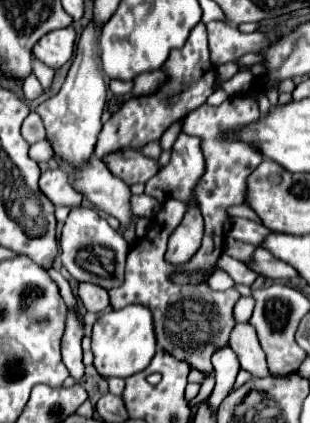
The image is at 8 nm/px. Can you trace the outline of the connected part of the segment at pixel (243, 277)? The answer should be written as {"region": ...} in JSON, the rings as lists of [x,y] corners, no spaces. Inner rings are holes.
{"region":[[[221,255],[221,257],[217,259],[217,269],[223,269],[225,273],[229,273],[235,283],[251,285],[251,283],[257,279],[257,273],[249,271],[249,269],[245,267],[245,263],[241,263],[241,261],[237,261],[237,259],[231,259],[229,255]]]}

